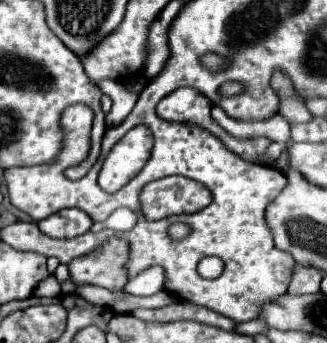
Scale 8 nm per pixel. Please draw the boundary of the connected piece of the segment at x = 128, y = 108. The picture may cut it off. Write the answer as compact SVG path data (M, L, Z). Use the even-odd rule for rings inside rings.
M103 79L103 81L99 81L99 89L113 99L113 106L106 114L105 121L107 123L107 129L114 128L131 113L133 105L135 105L135 101L137 101L139 95L127 91L115 79Z

